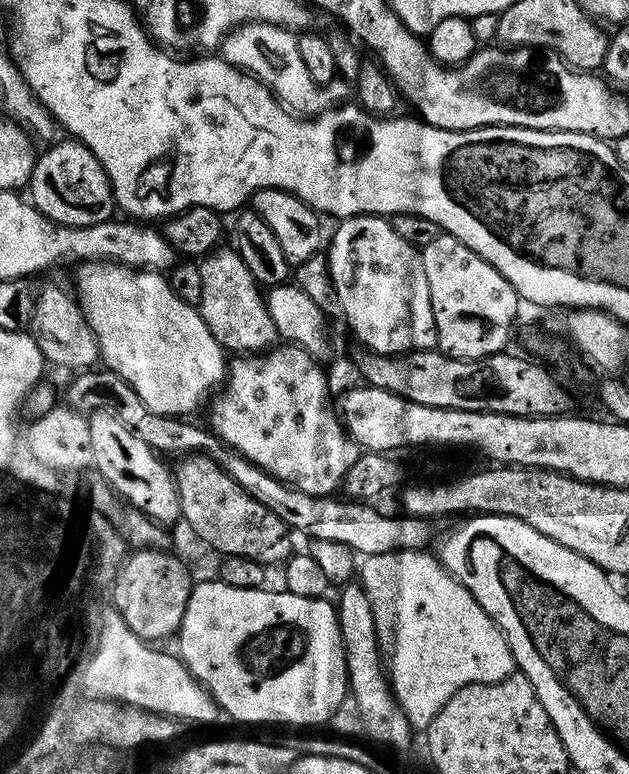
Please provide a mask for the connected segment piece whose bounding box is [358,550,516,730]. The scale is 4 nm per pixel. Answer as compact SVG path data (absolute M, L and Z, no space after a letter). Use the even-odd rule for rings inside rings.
M428 550L387 552L386 554L365 556L358 564L358 582L366 590L366 594L370 598L370 606L374 606L374 622L380 639L380 650L383 659L386 661L386 675L392 685L392 692L396 695L396 701L406 714L409 724L416 730L427 729L428 723L434 718L434 714L438 714L438 710L442 710L442 706L446 706L446 702L450 702L450 698L458 690L462 690L468 684L489 684L490 682L505 680L507 676L512 675L516 668L516 659L512 657L508 640L504 637L504 633L500 631L499 626L490 619L486 610L482 610L482 606L478 606L478 602L470 594L470 590L466 590L466 586L462 586L455 576L444 569L444 565L440 563L439 559L433 553L431 556L430 553L431 551Z

